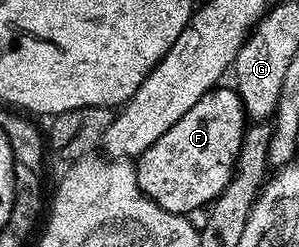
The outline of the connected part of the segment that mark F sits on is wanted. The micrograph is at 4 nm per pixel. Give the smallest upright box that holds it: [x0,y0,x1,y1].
[134,85,248,216]

